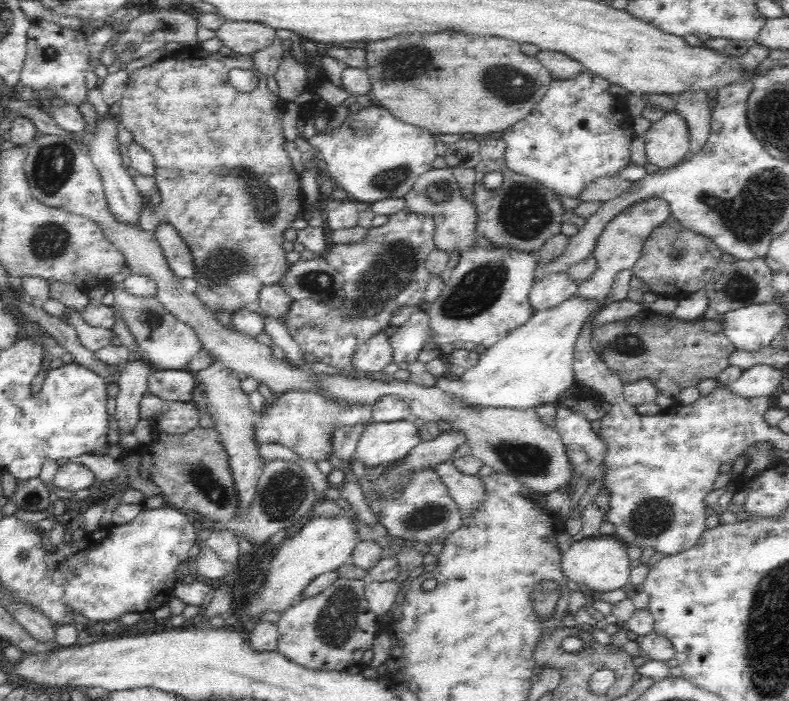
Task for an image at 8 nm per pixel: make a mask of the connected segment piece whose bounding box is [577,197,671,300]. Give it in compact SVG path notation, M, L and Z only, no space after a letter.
M648 197L644 200L634 202L632 206L625 208L618 216L612 217L612 220L602 231L600 238L597 240L594 252L594 258L598 261L596 272L593 275L579 283L577 295L584 298L605 298L608 296L614 278L620 270L624 268L631 269L640 259L642 249L647 238L671 215L668 202L660 197Z

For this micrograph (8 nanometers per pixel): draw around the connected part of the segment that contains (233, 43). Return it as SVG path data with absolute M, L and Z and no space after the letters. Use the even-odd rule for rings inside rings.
M226 21L215 36L218 37L222 46L229 48L232 53L248 56L264 48L273 46L276 29L258 22L235 22Z

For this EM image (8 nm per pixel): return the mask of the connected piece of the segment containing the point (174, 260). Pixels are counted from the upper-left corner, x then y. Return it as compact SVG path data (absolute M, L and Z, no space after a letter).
M160 220L154 234L172 272L180 278L192 278L190 247L182 240L177 230L171 224Z

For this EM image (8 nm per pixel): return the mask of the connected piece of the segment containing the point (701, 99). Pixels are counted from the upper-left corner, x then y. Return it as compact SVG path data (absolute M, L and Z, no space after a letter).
M690 91L679 96L674 111L686 119L689 144L686 156L674 166L690 160L706 144L711 130L711 112L708 102L708 95L704 91Z

